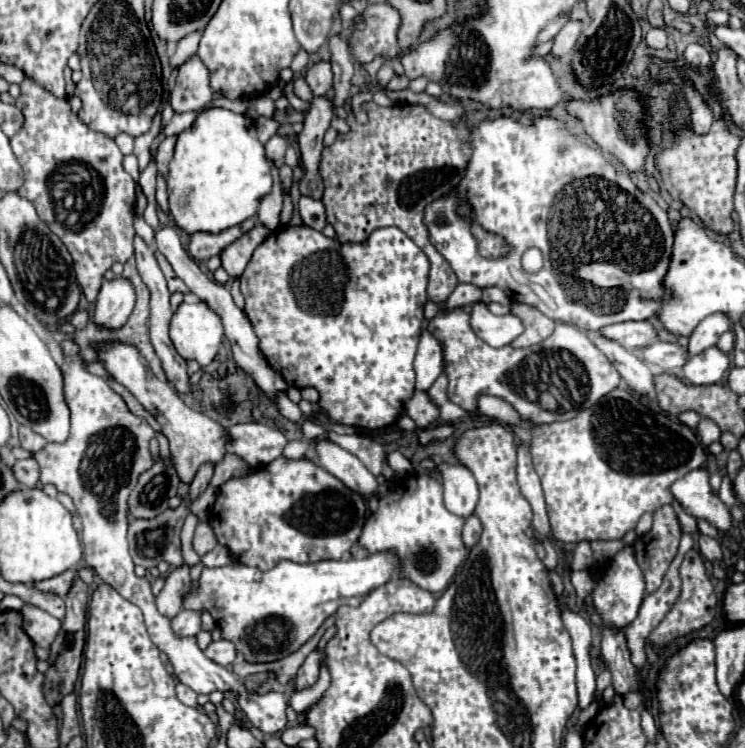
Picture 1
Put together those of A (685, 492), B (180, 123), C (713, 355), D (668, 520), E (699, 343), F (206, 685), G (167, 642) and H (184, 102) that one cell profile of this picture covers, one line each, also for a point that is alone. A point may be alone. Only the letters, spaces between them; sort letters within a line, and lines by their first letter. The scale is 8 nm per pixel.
A
B
C
D
E
F G
H

